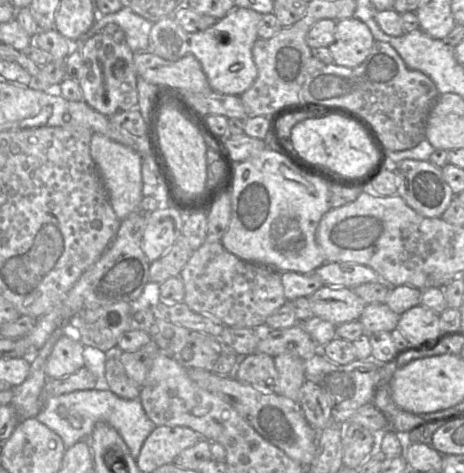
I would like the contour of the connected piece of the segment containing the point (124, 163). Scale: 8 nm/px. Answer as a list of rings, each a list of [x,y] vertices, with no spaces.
[[[93,133],[90,141],[90,155],[98,169],[109,202],[117,217],[122,220],[130,213],[138,210],[143,198],[141,154],[135,149],[113,141],[100,133]]]

